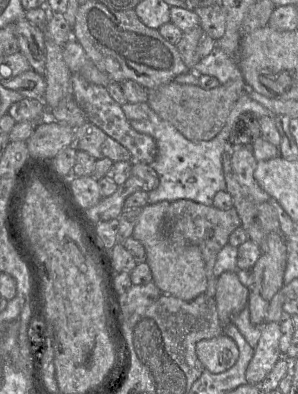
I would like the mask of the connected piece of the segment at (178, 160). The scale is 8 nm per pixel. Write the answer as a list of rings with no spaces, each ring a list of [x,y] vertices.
[[[243,90],[229,113],[222,130],[209,141],[193,142],[185,138],[175,127],[161,119],[152,109],[145,120],[131,120],[131,126],[140,133],[151,136],[157,145],[157,155],[150,166],[159,177],[158,187],[148,192],[148,204],[160,201],[173,202],[180,199],[192,200],[199,204],[212,206],[213,198],[218,191],[225,191],[226,183],[222,168],[222,155],[229,141],[230,133],[238,117],[250,112],[258,118],[275,115],[263,105],[253,100],[246,90]]]

